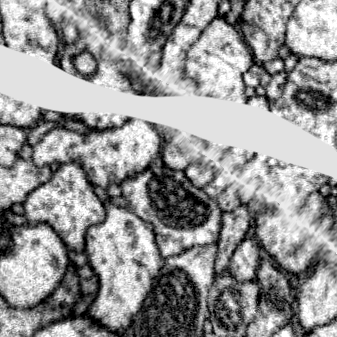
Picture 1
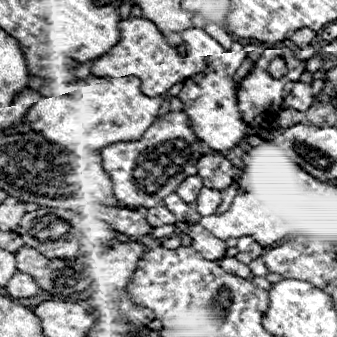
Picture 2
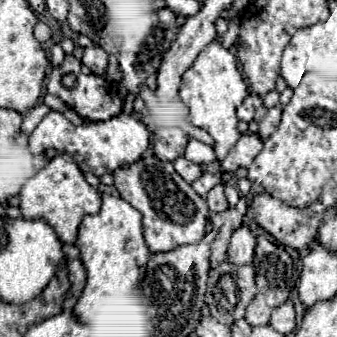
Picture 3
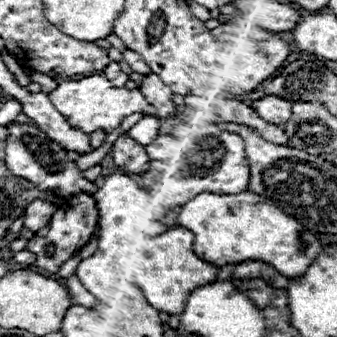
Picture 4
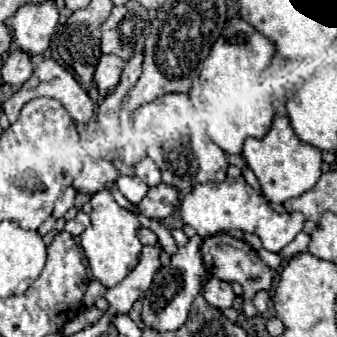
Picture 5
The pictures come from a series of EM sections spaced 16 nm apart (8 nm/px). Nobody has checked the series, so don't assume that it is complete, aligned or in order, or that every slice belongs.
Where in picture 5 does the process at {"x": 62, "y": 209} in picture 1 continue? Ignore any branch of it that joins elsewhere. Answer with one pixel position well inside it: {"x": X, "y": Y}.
{"x": 286, "y": 166}

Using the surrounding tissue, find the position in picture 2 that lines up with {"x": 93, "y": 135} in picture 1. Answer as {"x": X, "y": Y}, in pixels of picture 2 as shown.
{"x": 232, "y": 85}

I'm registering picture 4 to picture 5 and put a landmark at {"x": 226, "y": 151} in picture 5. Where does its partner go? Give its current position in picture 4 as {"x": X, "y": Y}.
{"x": 180, "y": 209}

